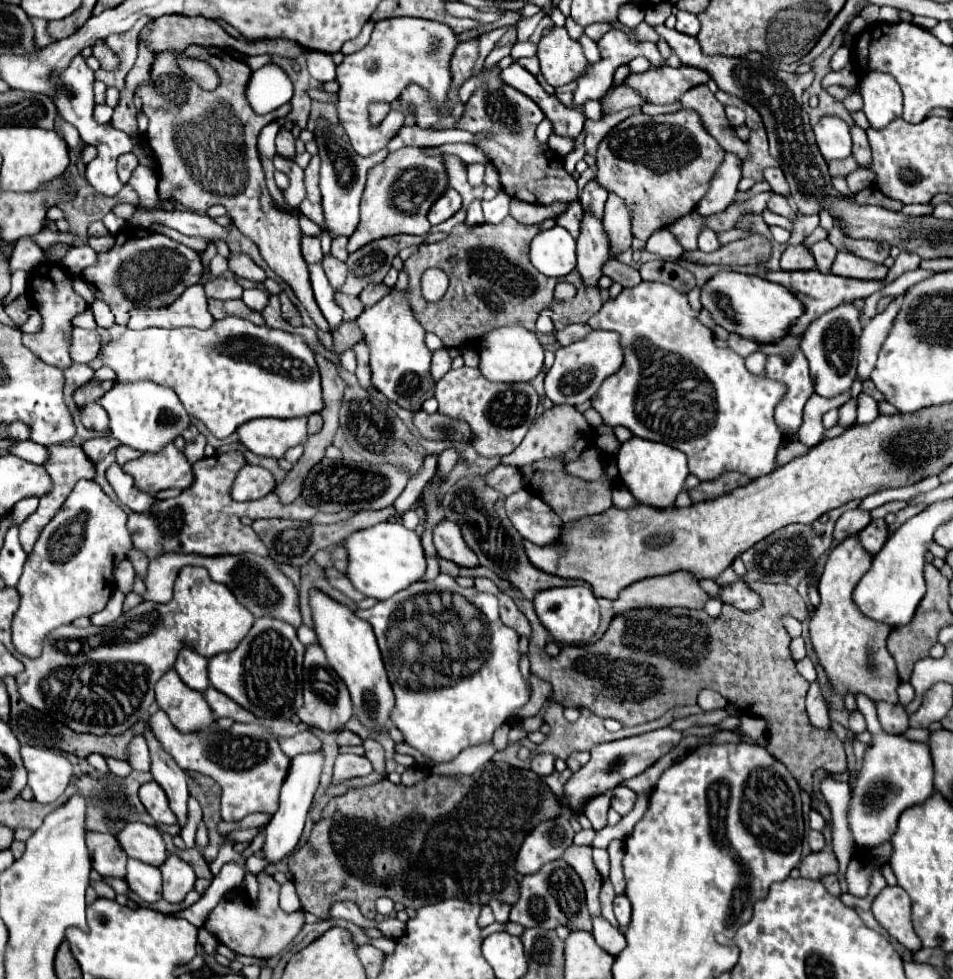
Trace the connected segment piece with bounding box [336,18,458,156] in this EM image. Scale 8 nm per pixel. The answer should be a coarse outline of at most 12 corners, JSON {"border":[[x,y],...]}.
{"border":[[422,18],[376,22],[337,66],[338,120],[360,156],[403,126],[368,104],[416,82],[448,114],[456,34]]}

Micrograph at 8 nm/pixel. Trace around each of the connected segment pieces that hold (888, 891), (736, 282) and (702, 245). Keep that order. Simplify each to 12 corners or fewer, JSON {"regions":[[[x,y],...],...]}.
{"regions":[[[900,886],[874,898],[874,918],[910,952],[922,948]],[[722,270],[700,290],[722,328],[780,342],[802,314],[786,288]],[[704,228],[698,236],[698,250],[718,250],[716,232]]]}

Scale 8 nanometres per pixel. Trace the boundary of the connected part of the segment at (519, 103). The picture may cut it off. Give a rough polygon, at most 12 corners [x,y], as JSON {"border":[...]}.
{"border":[[492,72],[454,128],[478,140],[502,190],[572,202],[576,180],[536,140],[544,114]]}

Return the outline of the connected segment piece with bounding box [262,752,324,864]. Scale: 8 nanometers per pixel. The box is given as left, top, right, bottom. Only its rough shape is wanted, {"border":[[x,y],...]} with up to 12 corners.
{"border":[[324,754],[292,758],[280,808],[266,824],[264,860],[282,862],[300,842]]}

